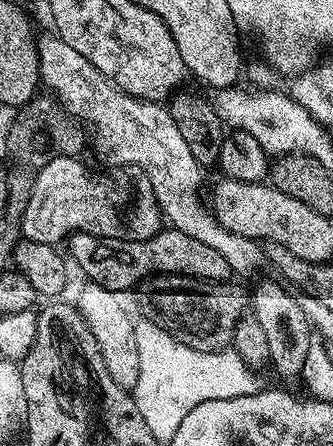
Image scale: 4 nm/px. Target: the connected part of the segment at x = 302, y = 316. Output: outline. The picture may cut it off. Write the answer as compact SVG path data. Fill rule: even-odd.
M278 279L276 280L261 281L256 286L255 292L253 288L249 296L249 308L257 322L261 322L265 339L269 342L270 365L275 366L281 379L298 381L303 374L309 346L313 343L313 329L302 303L298 299L294 300L286 292L288 289Z

